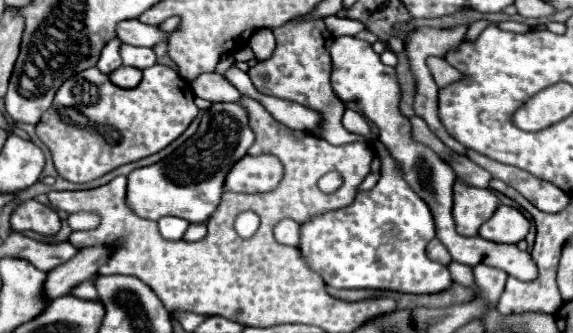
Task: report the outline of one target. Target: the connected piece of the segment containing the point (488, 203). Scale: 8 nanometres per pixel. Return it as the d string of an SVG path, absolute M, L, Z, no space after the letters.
M456 180L452 216L462 236L476 236L478 228L494 214L498 198L492 190L480 190Z

